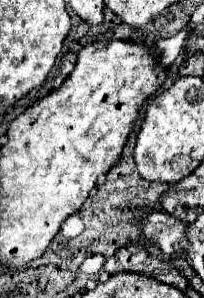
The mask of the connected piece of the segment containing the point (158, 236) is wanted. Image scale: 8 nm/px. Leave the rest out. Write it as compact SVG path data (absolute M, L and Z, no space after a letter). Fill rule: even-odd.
M152 211L142 219L142 233L148 241L156 243L164 255L184 255L188 241L184 223L164 211Z

